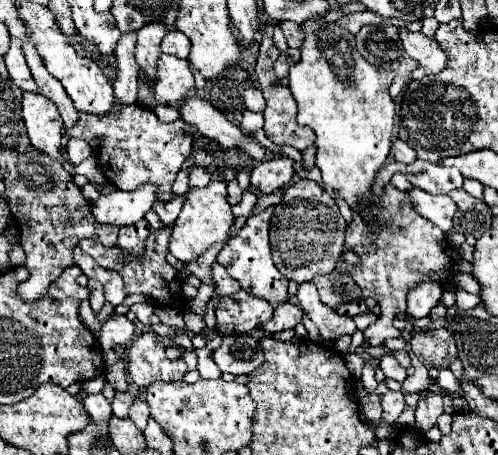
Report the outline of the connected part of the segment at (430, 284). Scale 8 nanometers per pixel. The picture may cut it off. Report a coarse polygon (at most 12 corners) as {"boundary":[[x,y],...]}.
{"boundary":[[422,280],[410,290],[408,316],[424,318],[438,304],[442,286]]}

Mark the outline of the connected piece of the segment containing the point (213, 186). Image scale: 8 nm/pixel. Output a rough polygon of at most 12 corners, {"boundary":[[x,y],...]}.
{"boundary":[[226,182],[190,188],[172,224],[180,262],[226,240],[232,206]]}

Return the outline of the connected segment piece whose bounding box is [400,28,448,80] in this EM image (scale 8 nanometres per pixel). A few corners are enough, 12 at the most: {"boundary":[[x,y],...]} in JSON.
{"boundary":[[400,28],[414,80],[446,68],[446,52],[422,32]]}

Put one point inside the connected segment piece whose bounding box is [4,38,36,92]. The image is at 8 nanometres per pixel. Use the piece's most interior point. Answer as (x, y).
(19, 72)

